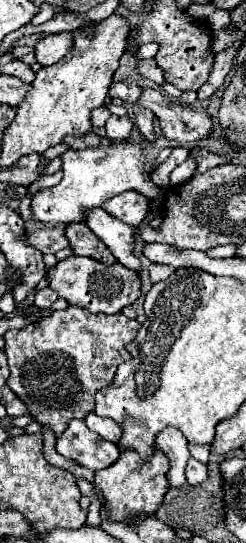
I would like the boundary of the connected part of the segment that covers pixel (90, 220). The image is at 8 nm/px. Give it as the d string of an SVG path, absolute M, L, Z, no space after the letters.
M92 209L86 217L88 227L92 229L92 233L96 237L100 237L104 241L104 245L112 251L112 255L118 259L118 263L122 263L124 267L132 269L132 271L140 271L140 259L134 253L136 247L136 229L110 217L104 209Z

